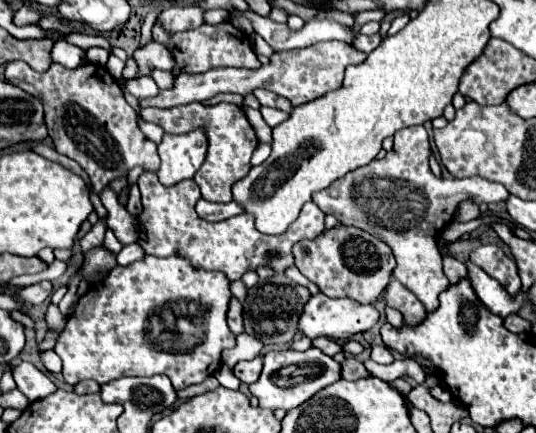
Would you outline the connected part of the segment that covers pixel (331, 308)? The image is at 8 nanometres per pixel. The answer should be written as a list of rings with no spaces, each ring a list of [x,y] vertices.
[[[325,294],[311,296],[311,300],[305,304],[301,316],[299,316],[299,332],[307,338],[327,336],[333,340],[349,340],[359,332],[367,332],[375,326],[379,320],[379,312],[371,304],[359,304],[351,298],[327,298]]]

